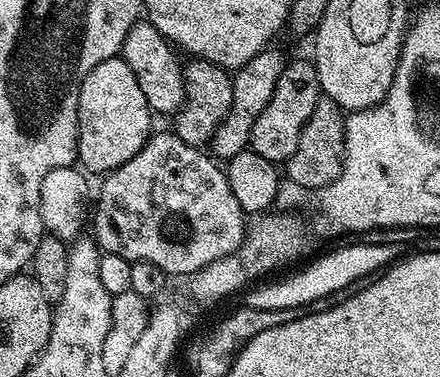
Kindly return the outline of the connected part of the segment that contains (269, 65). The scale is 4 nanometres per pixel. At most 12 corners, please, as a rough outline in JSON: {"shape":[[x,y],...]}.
{"shape":[[260,50],[232,75],[231,108],[207,143],[214,159],[249,149],[286,55]]}

